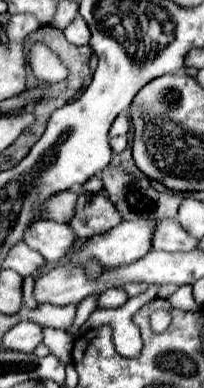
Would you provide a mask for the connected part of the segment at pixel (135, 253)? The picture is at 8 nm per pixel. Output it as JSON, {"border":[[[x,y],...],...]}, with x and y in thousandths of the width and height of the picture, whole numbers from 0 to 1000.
{"border":[[[608,567],[569,588],[471,603],[353,655],[363,680],[412,680],[422,665],[480,665],[500,686],[559,691],[637,680],[745,644],[765,567]]]}

